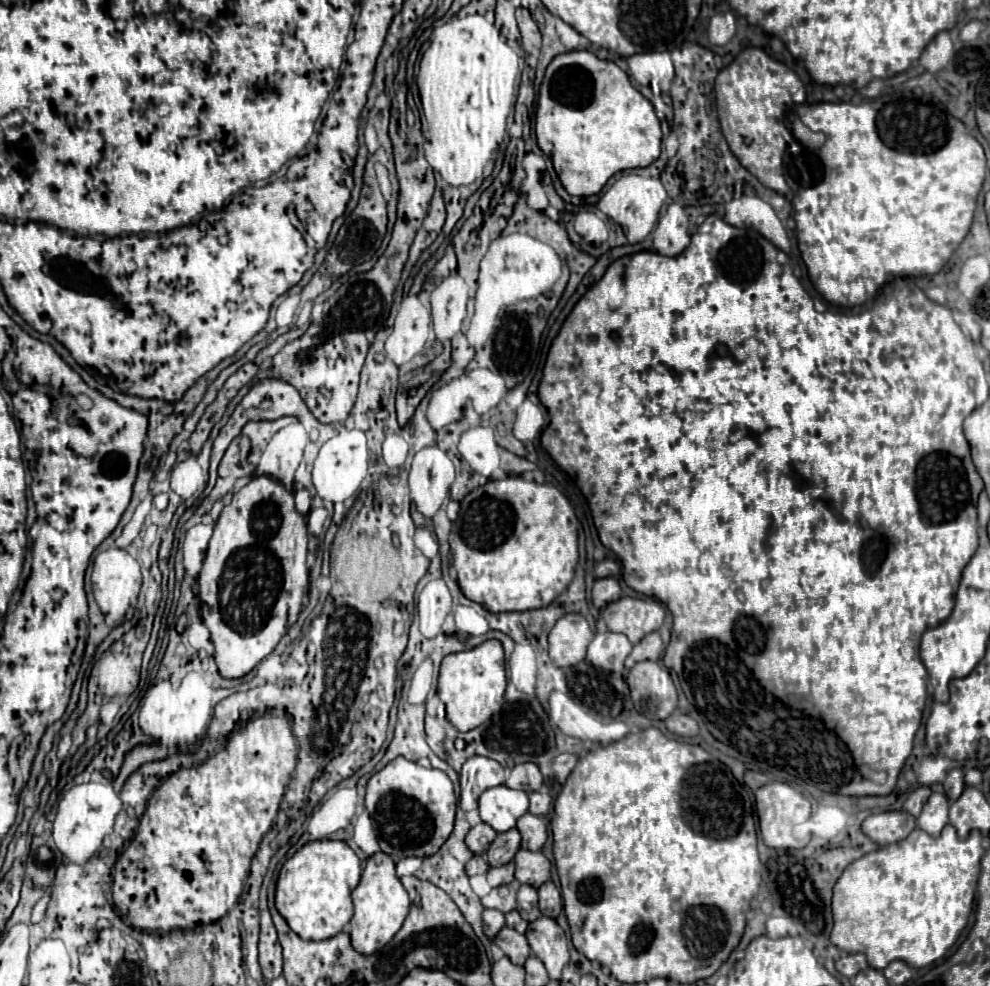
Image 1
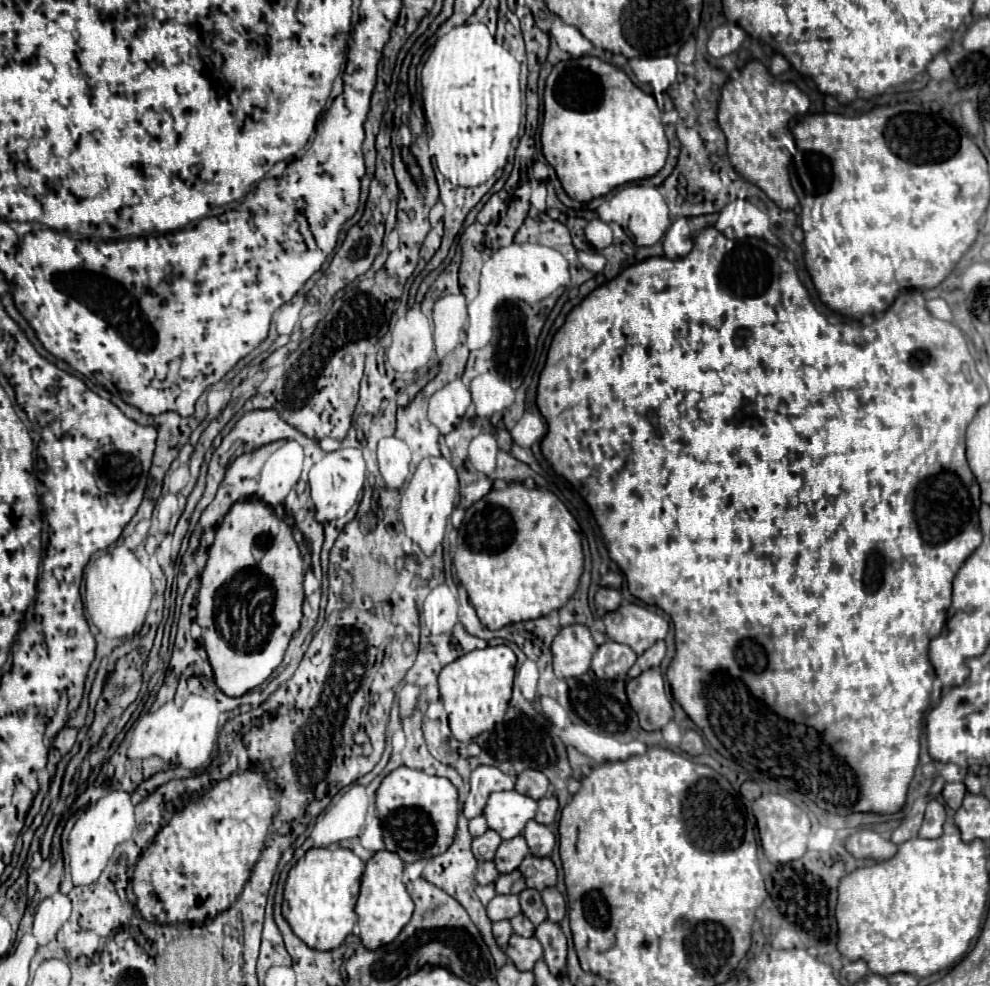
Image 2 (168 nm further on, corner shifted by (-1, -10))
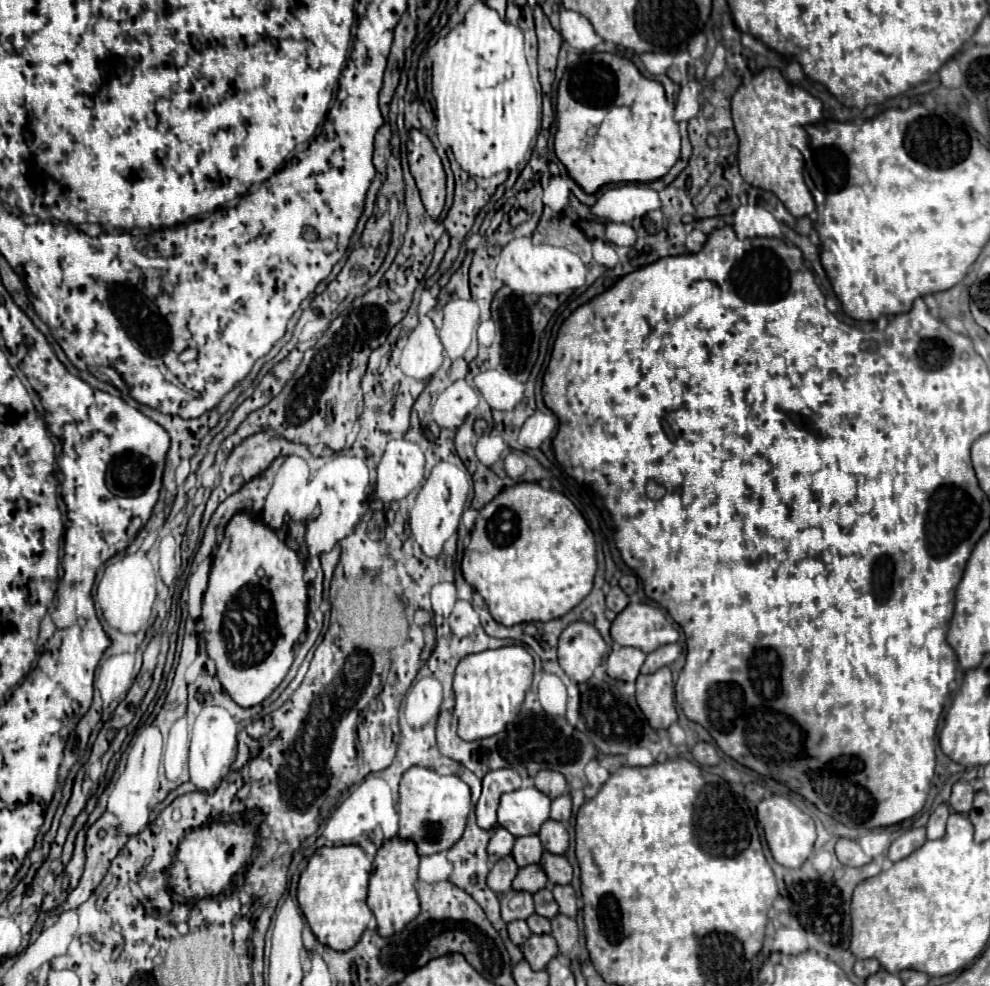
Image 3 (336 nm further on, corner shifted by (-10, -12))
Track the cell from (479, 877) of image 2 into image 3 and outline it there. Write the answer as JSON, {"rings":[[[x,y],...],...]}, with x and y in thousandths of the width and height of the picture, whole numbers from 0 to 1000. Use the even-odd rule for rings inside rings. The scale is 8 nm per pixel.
{"rings":[[[517,867],[505,871],[493,885],[493,900],[501,906],[513,906],[517,902],[517,894],[523,885],[523,877],[517,871]]]}

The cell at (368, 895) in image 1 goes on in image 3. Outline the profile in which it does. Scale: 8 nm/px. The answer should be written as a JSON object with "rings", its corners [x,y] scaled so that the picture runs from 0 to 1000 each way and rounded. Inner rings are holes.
{"rings":[[[402,847],[388,853],[378,869],[378,881],[374,885],[374,902],[372,902],[372,920],[382,934],[382,944],[388,950],[404,946],[422,926],[422,906],[420,906],[420,891],[422,891],[422,875],[424,869],[420,865],[420,855],[406,853]]]}

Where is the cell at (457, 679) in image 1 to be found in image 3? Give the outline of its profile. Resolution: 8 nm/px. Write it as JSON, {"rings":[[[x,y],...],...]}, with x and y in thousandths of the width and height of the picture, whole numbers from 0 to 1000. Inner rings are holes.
{"rings":[[[513,654],[497,660],[485,660],[481,664],[471,664],[463,672],[459,685],[459,725],[463,729],[463,745],[469,752],[483,752],[509,741],[511,735],[521,729],[529,705],[537,695],[537,685],[539,668],[527,654]]]}

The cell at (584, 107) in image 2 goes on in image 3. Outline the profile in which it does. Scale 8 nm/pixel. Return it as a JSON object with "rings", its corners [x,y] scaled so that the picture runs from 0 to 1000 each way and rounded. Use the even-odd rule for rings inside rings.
{"rings":[[[586,54],[574,64],[564,86],[560,153],[572,167],[576,180],[592,196],[600,196],[612,186],[663,184],[671,180],[687,159],[687,135],[681,123],[681,106],[675,104],[669,84],[653,80],[638,62],[620,54]]]}

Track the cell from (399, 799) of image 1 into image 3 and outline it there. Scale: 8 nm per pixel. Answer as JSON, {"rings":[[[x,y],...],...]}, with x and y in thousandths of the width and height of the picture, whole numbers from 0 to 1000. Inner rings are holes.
{"rings":[[[414,778],[404,792],[404,849],[422,857],[422,867],[436,867],[455,861],[469,845],[475,814],[475,798],[463,786],[442,786],[430,778]]]}

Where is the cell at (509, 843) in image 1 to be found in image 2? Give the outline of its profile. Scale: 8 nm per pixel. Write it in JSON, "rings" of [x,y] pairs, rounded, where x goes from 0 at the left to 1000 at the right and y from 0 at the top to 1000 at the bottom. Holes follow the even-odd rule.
{"rings":[[[526,847],[508,853],[500,865],[500,879],[504,885],[516,885],[534,867],[534,859]]]}

